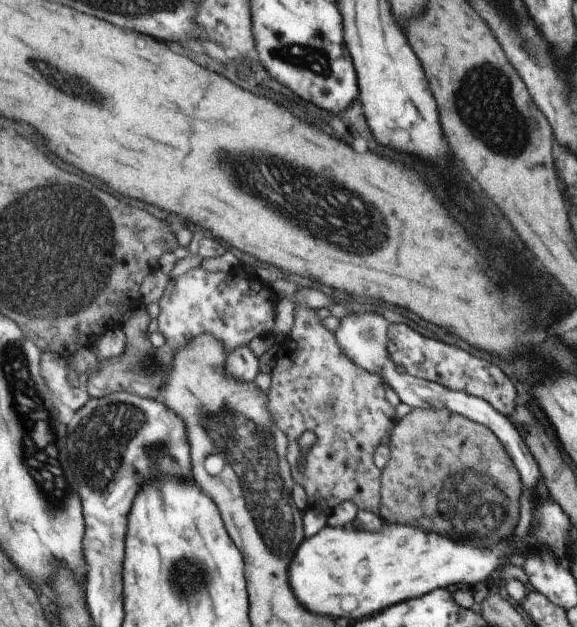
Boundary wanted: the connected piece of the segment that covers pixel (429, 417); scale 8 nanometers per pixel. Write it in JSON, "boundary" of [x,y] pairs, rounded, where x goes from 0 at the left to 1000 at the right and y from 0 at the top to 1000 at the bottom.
{"boundary":[[[724,652],[724,695],[714,695],[714,686],[704,679],[704,665],[685,676],[683,686],[678,686],[676,699],[669,705],[674,715],[674,734],[662,748],[660,775],[660,807],[657,826],[669,834],[693,834],[711,837],[712,841],[730,842],[733,847],[769,853],[775,860],[783,856],[790,864],[808,863],[821,864],[821,871],[835,868],[835,872],[849,872],[861,866],[873,866],[891,852],[894,833],[898,833],[898,794],[901,794],[901,764],[898,750],[889,742],[887,732],[873,716],[873,708],[861,699],[861,694],[835,676],[818,673],[816,668],[806,668],[801,662],[773,652]]]}

